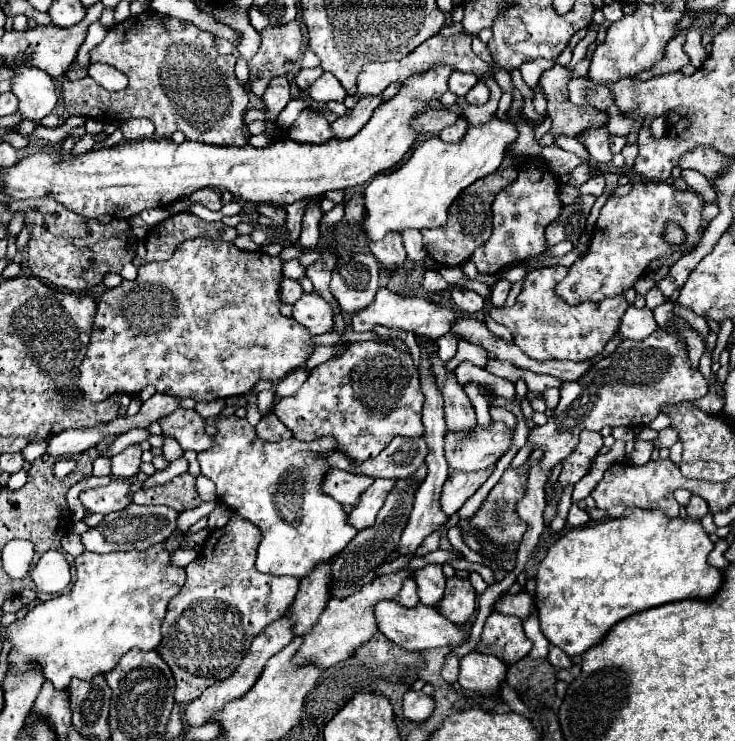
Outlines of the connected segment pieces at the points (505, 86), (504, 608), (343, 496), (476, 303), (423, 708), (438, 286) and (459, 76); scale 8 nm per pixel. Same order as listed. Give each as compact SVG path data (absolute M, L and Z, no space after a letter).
M504 69L504 74L493 74L495 81L498 83L502 91L514 93L516 88L512 82L511 75Z
M518 593L518 595L506 595L498 601L496 611L498 613L508 613L508 615L518 615L520 619L530 617L534 609L534 599L528 593Z
M330 469L328 475L324 477L322 491L326 495L332 495L336 501L346 503L346 505L358 505L360 495L374 483L374 477L362 477L362 475L352 475L340 469Z
M452 289L452 301L464 313L476 313L484 307L484 297L480 297L476 291L468 291L468 289Z
M408 689L404 695L404 715L410 721L426 721L434 711L434 701L430 695L422 693L422 691L414 691Z
M426 271L422 287L424 287L426 293L438 293L438 291L448 289L448 283L444 281L444 277L442 277L440 273L436 273L436 271Z
M454 71L450 75L450 81L448 81L448 87L452 93L456 93L458 97L464 97L474 85L478 83L478 77L472 75L472 73L460 73L460 71Z

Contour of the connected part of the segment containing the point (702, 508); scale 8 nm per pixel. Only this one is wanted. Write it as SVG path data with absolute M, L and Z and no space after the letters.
M692 495L688 505L686 505L686 511L688 511L688 517L692 519L702 519L706 513L708 513L708 503L702 501L702 497L698 495Z

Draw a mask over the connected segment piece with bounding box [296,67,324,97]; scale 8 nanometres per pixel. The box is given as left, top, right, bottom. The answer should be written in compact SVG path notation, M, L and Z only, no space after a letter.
M314 67L314 69L300 69L300 71L298 71L298 75L296 75L296 83L298 83L298 87L300 87L300 91L302 91L302 95L304 95L304 97L308 97L310 81L318 79L322 73L324 73L324 69L322 69L322 67Z

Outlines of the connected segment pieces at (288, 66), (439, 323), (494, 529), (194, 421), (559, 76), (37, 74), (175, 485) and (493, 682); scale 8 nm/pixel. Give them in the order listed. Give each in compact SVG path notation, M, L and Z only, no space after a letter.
M298 21L264 29L260 35L260 51L250 59L250 87L256 97L262 97L274 77L290 73L302 55L302 31Z
M380 289L374 303L368 305L366 309L362 309L362 313L356 313L352 317L352 329L354 331L372 331L376 325L384 325L384 327L392 327L392 329L404 329L404 331L412 331L416 335L424 335L430 339L438 339L442 335L446 335L452 327L454 321L458 321L462 315L456 309L432 303L428 299L420 299L420 297L402 297L394 291L388 289Z
M534 451L532 457L520 467L520 469L506 469L502 479L496 483L496 487L490 491L490 495L486 497L484 505L478 509L478 513L470 519L470 525L474 529L478 529L480 533L488 535L490 541L506 547L506 549L516 549L518 543L522 541L522 535L526 531L526 523L518 517L516 513L516 503L520 497L524 497L524 489L526 489L526 477L528 477L528 469L530 469L530 463L534 459L538 459L542 455L542 451Z
M176 409L168 417L162 417L160 425L164 435L174 437L184 451L206 451L210 449L210 443L214 443L212 437L204 433L206 421L194 409Z
M585 57L574 67L574 69L566 69L566 67L556 65L556 67L548 69L548 71L540 77L540 85L542 85L544 95L546 95L546 99L548 99L548 115L550 115L550 119L552 119L550 133L554 135L554 139L560 137L560 135L578 137L582 131L586 131L586 129L596 129L596 127L604 127L604 125L608 125L608 121L610 121L610 115L608 115L606 111L600 111L600 109L590 107L590 105L586 105L586 107L576 107L576 105L572 105L570 99L568 99L568 82L574 78L585 77L590 62L591 59Z
M20 53L10 69L14 71L12 93L20 101L20 113L30 121L40 123L40 119L46 117L58 101L54 79L38 67L28 65L26 53Z
M192 475L176 477L166 485L140 489L134 493L134 503L138 503L138 505L166 505L178 513L186 511L186 509L194 509L200 505L200 499L196 493L196 479Z
M472 651L460 661L458 683L466 691L476 691L484 697L496 697L494 693L502 689L506 673L508 667L502 661L498 661L498 657Z

